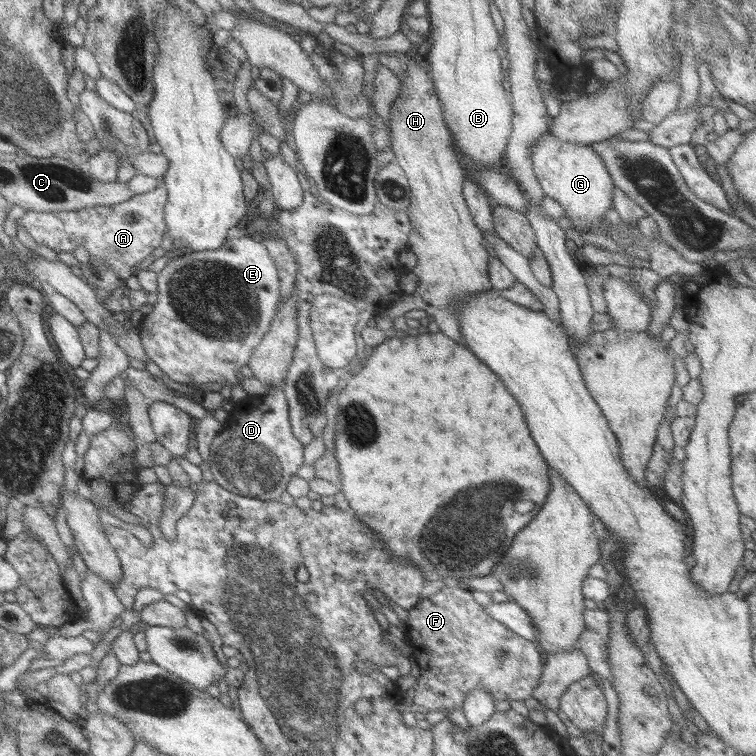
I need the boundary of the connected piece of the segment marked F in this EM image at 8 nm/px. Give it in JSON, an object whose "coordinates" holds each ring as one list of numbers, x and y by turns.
{"coordinates":[[448,583,428,598,421,598,408,610,406,641,413,650,412,657,421,668,416,685,410,690,414,708,423,706,430,712,448,714,461,709,468,694,475,689,485,691,494,701,524,701,531,698,542,675,544,657,534,641,514,634,510,628,492,620,486,608,472,598,472,592,463,586]]}

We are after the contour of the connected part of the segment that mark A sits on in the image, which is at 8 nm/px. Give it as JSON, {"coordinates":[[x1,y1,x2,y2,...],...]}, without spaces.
{"coordinates":[[161,179,161,181,162,183,157,188,134,195,126,202,120,202,116,205,88,207,68,212,26,211,24,216,16,221,17,229,24,229,32,236,37,245,46,246,46,248,52,249,56,253,67,252,74,254,78,248,84,248,86,254,90,255,90,261,97,261,120,279,127,280,133,267,142,263,146,257,152,255,154,249,161,246,162,238,166,232,164,210,168,192,166,192,164,180]]}

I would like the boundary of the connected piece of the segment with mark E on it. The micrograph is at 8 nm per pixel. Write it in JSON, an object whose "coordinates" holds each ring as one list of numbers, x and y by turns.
{"coordinates":[[252,237,230,238,226,240,217,250,206,250,205,252,194,252,193,254,176,254,173,260,169,260,163,270,157,272,157,294,158,300,153,305,153,310,148,315,143,315,142,321,137,325,141,343,144,346,147,359,152,360,157,367,163,372,165,377,179,382,180,384,210,384,210,382,219,382,232,380,237,376,243,366,247,366,254,348,262,340,262,337,269,330,270,323,274,319,276,309,281,300,280,282,276,266,270,259,267,247,262,241]]}

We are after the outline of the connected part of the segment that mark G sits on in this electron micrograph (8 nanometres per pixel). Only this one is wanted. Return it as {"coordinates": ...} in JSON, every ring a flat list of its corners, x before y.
{"coordinates":[[548,132,530,147,530,160,546,197,553,198,564,207,572,223,572,234,585,233,594,222,603,220,608,210,613,207,614,182,604,161,592,145,562,142]]}

